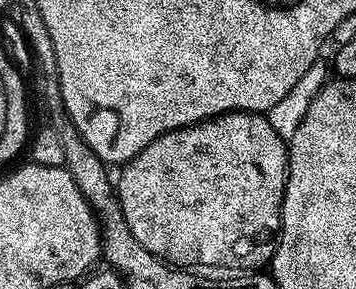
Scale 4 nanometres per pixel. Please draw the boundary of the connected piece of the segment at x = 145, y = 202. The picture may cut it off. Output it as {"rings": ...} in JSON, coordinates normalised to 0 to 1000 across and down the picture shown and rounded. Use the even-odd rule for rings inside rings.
{"rings":[[[643,384],[539,439],[514,439],[497,453],[472,453],[444,474],[399,529],[388,529],[362,564],[346,567],[348,592],[331,606],[323,637],[326,671],[337,682],[343,737],[354,751],[354,779],[365,779],[365,806],[388,820],[388,834],[421,875],[433,875],[463,910],[497,931],[584,931],[573,924],[643,924],[652,945],[697,945],[761,900],[775,872],[775,830],[787,806],[787,713],[798,692],[798,630],[809,623],[809,516],[801,484],[758,433],[758,419],[730,391],[705,384]]]}

